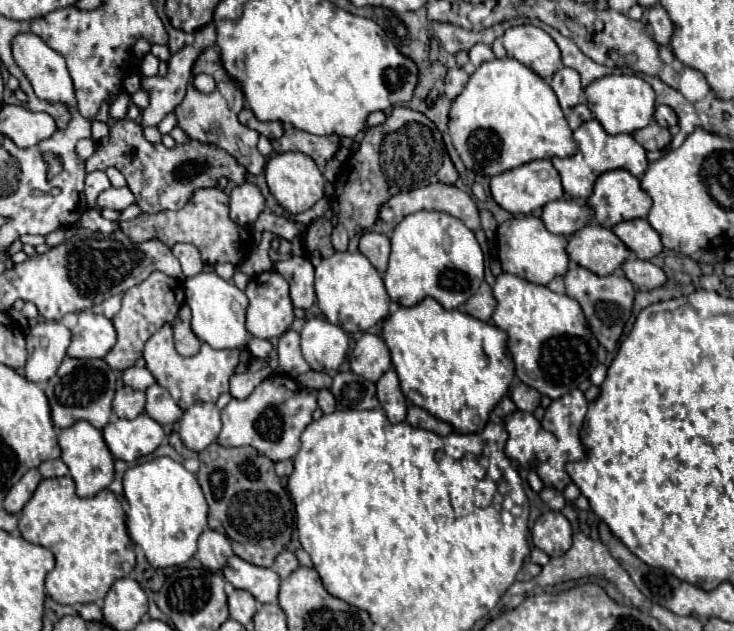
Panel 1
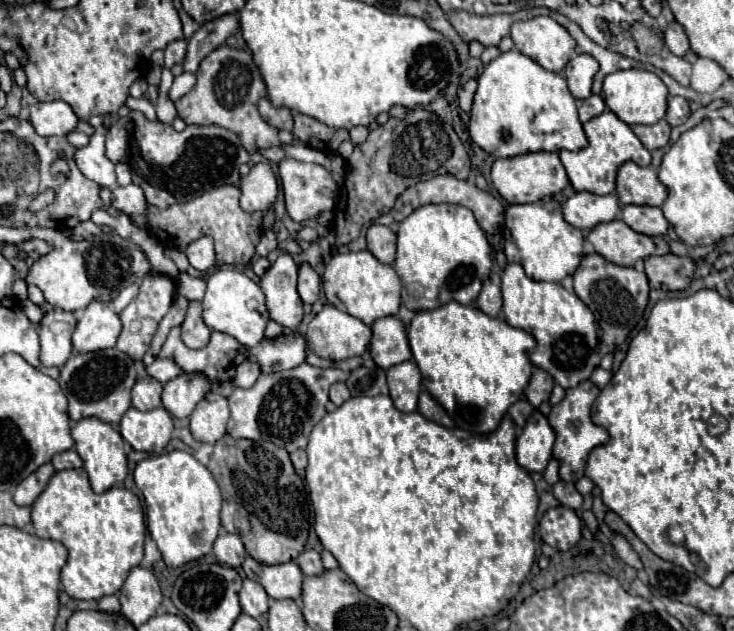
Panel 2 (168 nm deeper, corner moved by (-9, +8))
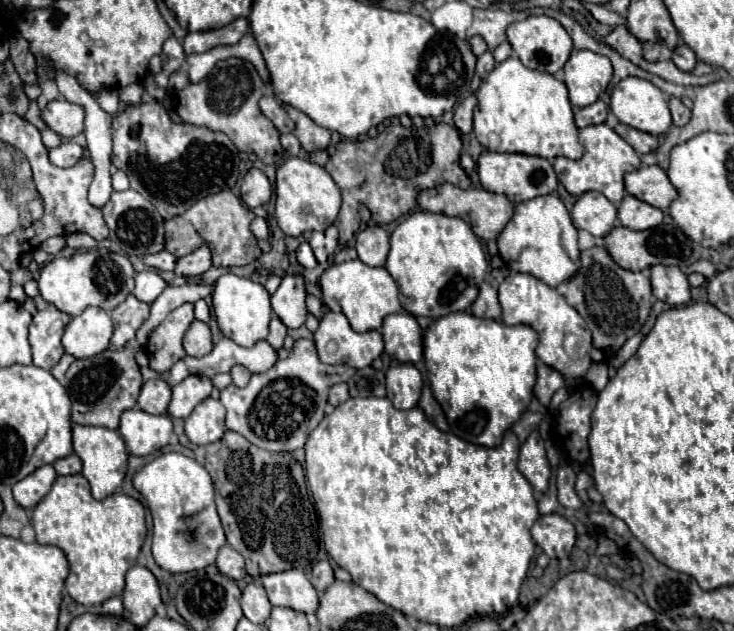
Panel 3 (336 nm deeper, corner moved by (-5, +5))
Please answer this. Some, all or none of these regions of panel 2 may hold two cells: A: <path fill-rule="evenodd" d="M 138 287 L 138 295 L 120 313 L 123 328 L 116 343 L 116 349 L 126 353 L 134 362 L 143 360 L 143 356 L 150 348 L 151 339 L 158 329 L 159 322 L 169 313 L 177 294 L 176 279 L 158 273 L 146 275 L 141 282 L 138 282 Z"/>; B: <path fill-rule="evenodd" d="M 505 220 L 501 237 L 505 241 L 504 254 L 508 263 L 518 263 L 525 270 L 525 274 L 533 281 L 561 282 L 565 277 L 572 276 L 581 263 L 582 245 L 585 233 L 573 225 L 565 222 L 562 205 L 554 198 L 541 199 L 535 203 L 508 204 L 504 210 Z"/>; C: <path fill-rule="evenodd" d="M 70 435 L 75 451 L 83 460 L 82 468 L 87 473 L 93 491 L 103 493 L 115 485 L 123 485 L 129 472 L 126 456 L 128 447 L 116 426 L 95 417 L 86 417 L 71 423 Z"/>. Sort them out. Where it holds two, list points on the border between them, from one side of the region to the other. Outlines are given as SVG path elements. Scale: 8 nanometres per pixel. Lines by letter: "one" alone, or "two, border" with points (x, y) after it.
A: one
B: one
C: one

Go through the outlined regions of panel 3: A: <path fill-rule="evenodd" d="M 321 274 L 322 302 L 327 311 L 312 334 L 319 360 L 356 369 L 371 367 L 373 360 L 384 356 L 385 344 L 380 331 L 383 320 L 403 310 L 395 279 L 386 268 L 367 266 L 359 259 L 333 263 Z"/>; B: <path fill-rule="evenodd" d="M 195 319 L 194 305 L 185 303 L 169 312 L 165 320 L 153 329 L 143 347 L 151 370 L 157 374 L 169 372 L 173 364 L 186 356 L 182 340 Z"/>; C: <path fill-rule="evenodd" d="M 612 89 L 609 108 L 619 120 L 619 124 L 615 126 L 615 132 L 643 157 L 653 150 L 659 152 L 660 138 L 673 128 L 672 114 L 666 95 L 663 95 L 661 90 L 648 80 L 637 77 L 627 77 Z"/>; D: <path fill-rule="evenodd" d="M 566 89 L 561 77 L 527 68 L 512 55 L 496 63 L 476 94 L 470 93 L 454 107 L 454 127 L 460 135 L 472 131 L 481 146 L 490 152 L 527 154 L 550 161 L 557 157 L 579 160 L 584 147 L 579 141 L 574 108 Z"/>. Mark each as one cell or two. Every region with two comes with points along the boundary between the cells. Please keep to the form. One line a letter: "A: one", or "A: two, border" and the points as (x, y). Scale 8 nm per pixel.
A: two, border (327, 310), (339, 312), (356, 331), (379, 330)
B: one
C: two, border (619, 123), (626, 123), (659, 138)
D: two, border (476, 94), (477, 103), (473, 110), (472, 130)

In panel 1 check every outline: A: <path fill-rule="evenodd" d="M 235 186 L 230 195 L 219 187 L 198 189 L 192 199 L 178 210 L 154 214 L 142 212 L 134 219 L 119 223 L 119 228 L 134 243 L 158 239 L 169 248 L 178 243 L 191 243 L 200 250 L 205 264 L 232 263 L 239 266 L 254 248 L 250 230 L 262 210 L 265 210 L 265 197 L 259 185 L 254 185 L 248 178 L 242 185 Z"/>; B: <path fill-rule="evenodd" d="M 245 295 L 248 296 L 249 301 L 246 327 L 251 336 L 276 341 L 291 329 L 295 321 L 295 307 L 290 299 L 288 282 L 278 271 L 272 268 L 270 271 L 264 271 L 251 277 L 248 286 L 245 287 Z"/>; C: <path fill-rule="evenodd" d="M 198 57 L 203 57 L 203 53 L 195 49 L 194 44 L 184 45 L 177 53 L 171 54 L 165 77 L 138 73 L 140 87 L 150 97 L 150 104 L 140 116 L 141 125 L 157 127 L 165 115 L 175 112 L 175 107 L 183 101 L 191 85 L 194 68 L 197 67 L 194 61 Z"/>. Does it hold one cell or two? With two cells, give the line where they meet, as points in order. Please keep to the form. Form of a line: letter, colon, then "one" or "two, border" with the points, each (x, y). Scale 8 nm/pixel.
A: two, border (229, 195), (229, 216), (237, 224), (250, 229)
B: one
C: one

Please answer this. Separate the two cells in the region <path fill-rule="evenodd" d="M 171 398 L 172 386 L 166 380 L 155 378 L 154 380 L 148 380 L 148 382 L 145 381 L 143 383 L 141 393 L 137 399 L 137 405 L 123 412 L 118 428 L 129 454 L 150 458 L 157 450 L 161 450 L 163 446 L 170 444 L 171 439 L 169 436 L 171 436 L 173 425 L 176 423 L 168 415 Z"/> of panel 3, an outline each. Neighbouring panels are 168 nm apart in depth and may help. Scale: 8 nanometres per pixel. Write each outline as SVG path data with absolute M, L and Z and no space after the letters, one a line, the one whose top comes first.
M155 378L143 383L136 406L149 414L168 414L171 398L172 386L166 380Z
M135 407L123 412L118 428L128 453L150 458L170 444L175 420L168 414L153 415Z

